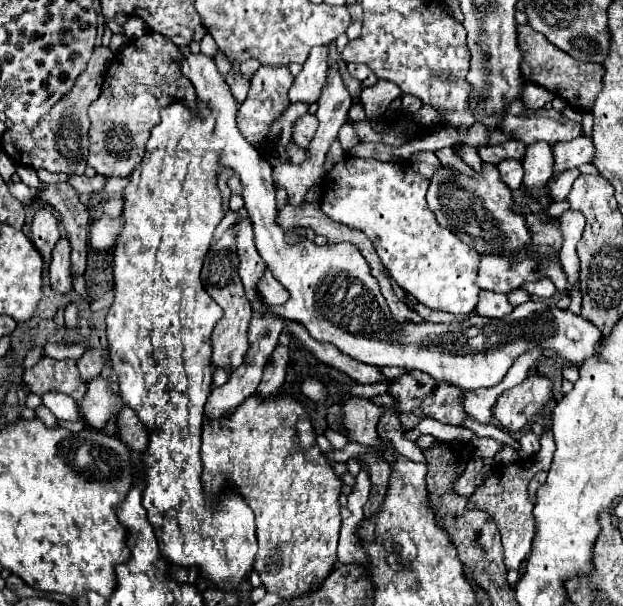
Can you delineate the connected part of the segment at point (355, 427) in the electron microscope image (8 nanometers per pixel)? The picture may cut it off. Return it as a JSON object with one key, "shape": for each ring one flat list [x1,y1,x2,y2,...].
{"shape":[[348,399,342,409,342,423,348,429,352,441,380,447,378,441,378,419,388,407,376,405,364,399]]}

